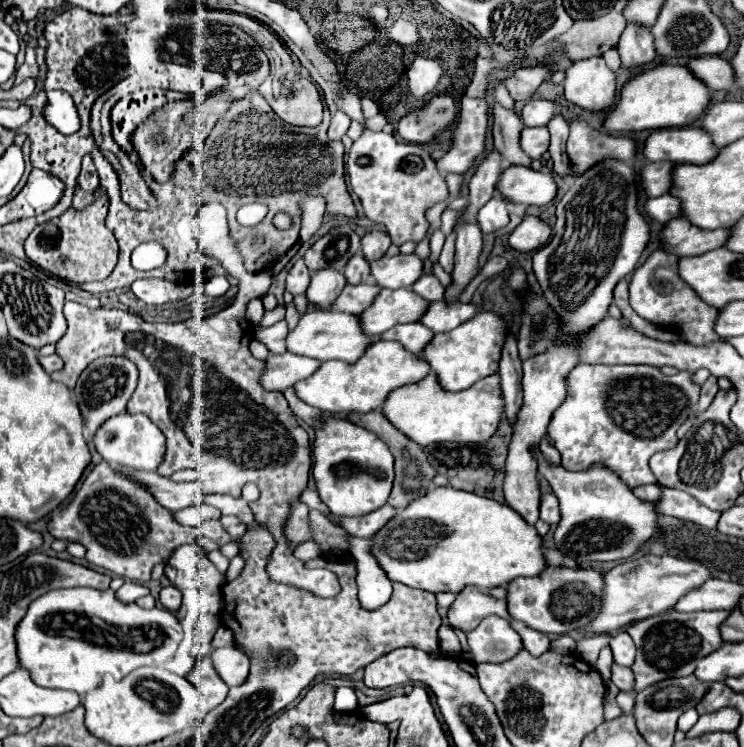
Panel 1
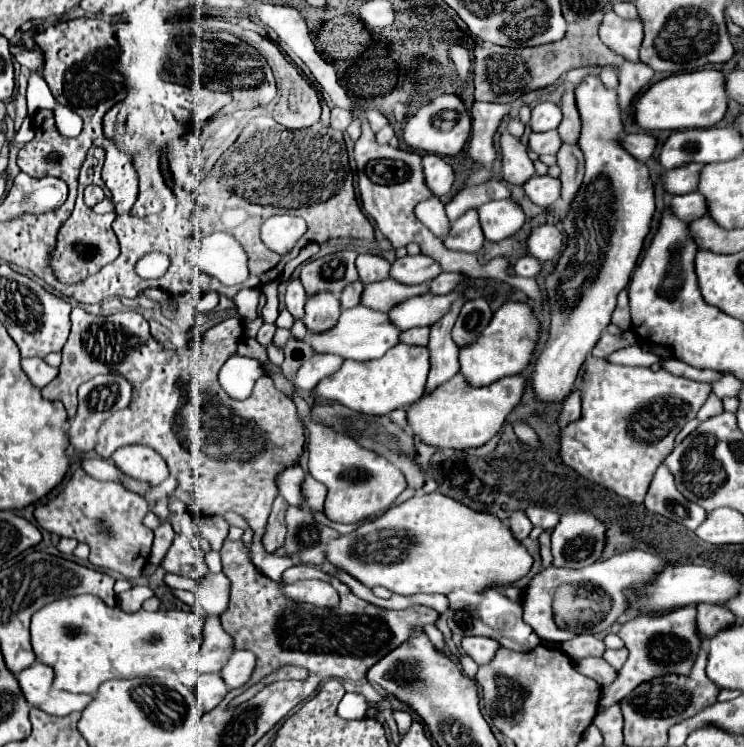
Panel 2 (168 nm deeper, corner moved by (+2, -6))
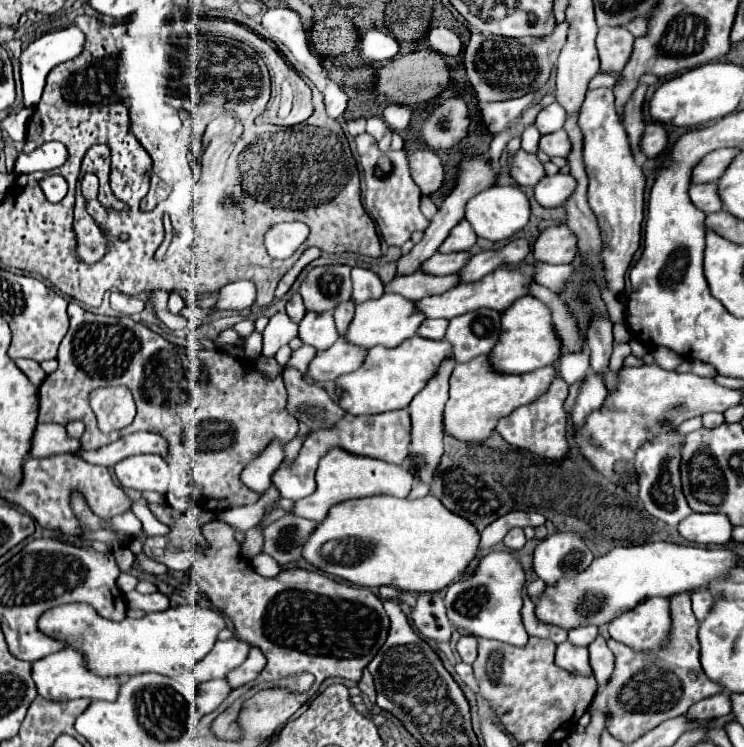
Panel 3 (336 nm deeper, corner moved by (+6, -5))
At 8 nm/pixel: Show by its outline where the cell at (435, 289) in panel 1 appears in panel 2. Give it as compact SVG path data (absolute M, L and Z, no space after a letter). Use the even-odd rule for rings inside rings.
M440 273L436 279L430 281L430 293L434 295L444 295L450 293L458 287L458 283L462 283L462 279L466 279L468 275L464 273Z

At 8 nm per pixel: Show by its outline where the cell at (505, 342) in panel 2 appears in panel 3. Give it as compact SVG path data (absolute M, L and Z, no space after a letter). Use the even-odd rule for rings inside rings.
M534 296L518 298L502 312L502 334L488 354L488 362L498 374L526 374L536 368L552 364L560 354L560 338L552 326L550 310Z

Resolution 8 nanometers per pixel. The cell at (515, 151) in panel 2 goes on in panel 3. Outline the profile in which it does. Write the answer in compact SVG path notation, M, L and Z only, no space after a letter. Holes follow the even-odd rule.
M518 150L508 158L510 166L510 176L518 186L534 186L538 184L540 178L544 178L544 168L542 162L524 150Z

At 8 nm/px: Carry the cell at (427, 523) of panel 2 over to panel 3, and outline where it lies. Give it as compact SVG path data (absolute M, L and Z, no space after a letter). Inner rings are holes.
M432 494L424 498L394 498L394 496L368 496L346 500L334 506L328 518L314 530L304 546L304 558L326 574L352 582L354 586L380 588L394 586L404 592L440 592L442 588L458 582L468 570L470 562L480 550L480 532L466 518L446 510Z

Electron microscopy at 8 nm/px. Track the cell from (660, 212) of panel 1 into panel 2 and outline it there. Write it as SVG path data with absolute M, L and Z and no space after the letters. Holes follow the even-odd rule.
M698 191L694 193L686 193L686 195L674 195L668 201L668 207L686 223L700 219L702 215L706 215L706 201L702 199L702 195Z

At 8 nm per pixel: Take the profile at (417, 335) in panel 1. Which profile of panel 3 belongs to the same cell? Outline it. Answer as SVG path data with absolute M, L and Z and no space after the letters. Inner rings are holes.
M424 320L416 334L428 340L442 340L446 334L446 320Z

